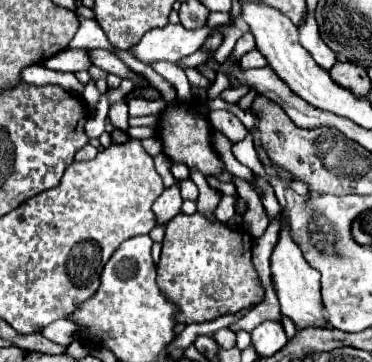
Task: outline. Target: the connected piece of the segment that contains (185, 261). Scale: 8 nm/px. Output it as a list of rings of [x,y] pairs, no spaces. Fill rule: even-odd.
[[[200,212],[178,214],[166,224],[158,262],[160,290],[180,302],[180,322],[208,322],[238,312],[264,298],[264,288],[252,266],[252,236],[244,226],[232,232],[226,224],[214,224]]]

